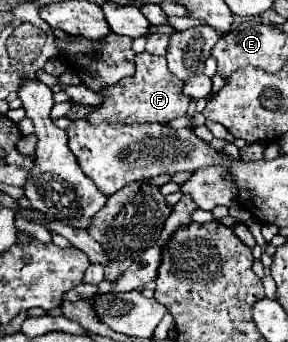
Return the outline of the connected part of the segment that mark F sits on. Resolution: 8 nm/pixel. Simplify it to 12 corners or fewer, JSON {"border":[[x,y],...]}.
{"border":[[138,53],[134,75],[104,87],[98,123],[168,123],[190,97],[166,57]]}

